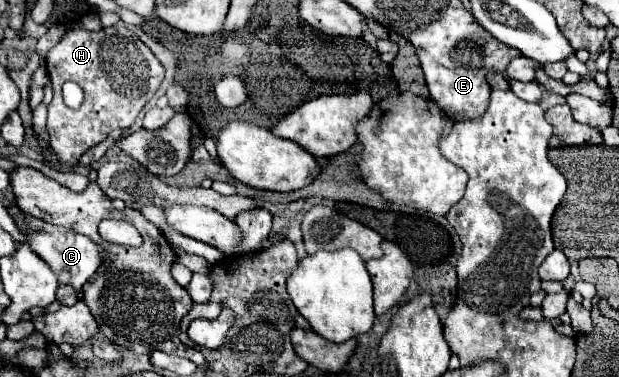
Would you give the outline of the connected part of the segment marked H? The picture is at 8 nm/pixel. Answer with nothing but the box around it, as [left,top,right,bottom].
[47,26,165,166]

